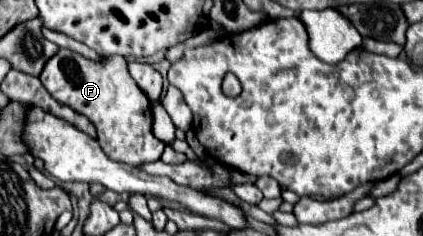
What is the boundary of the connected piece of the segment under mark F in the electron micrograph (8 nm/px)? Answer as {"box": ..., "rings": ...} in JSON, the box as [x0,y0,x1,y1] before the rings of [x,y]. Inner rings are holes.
{"box":[39,49,165,167],"rings":[[[59,49],[45,63],[39,79],[57,101],[85,115],[97,127],[99,145],[113,161],[141,167],[161,157],[165,143],[151,133],[151,101],[129,75],[123,57],[115,55],[105,57],[105,61],[91,61],[71,49]]]}

